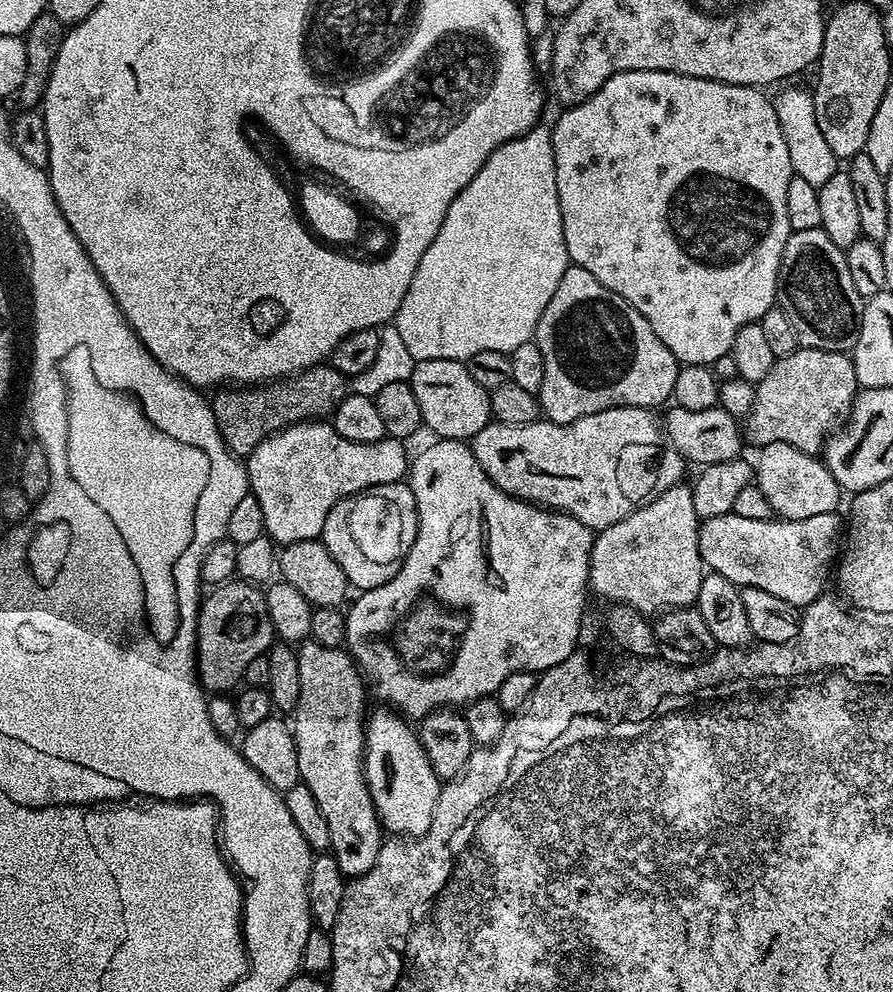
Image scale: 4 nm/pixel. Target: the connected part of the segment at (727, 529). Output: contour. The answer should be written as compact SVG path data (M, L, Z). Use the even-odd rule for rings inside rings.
M730 511L724 516L715 516L701 523L698 546L705 565L713 573L722 575L740 588L766 590L766 594L775 594L777 598L782 598L782 602L790 602L798 610L803 610L825 595L824 583L830 580L830 569L837 563L842 548L842 520L838 517L836 512L827 512L801 520L759 520L738 518Z

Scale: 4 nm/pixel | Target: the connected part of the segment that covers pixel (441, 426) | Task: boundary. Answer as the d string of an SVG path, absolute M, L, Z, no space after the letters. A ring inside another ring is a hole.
M422 360L415 367L412 376L410 375L410 383L414 390L414 398L418 398L418 410L425 429L437 432L437 437L446 440L468 442L474 434L478 434L478 430L482 430L493 419L489 389L478 386L478 382L470 378L467 363L459 360Z

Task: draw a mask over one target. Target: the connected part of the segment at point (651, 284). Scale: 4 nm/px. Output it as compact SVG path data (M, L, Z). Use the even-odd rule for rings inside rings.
M634 70L633 72L614 74L614 78L607 80L593 96L586 98L581 104L565 107L563 109L564 113L557 118L556 124L551 125L554 166L556 167L556 181L558 182L558 202L562 210L562 226L564 227L569 261L575 267L590 270L590 274L594 274L594 278L598 278L598 282L602 282L602 286L606 286L610 290L614 290L614 294L626 298L626 302L630 302L630 306L634 306L634 310L638 310L638 314L642 314L642 318L646 318L650 322L650 330L654 330L654 334L658 334L658 338L662 338L664 345L676 355L677 361L681 365L702 364L712 366L715 365L715 360L720 360L723 356L725 359L732 351L732 343L738 334L738 330L742 330L742 326L747 324L757 323L762 318L762 314L766 314L766 310L770 310L776 304L776 287L778 286L778 270L782 262L782 250L786 250L786 242L792 237L793 233L790 226L790 217L786 214L786 186L793 176L793 170L789 151L786 150L786 141L782 136L782 128L779 126L776 105L771 99L767 100L762 93L763 91L760 88L747 88L741 84L723 84L717 80L694 78L693 76L683 76L673 72L659 72L658 70Z

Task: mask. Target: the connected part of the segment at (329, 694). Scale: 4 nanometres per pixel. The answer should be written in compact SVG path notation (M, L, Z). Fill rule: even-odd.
M309 638L299 645L296 657L301 696L294 711L296 721L293 719L290 727L298 750L300 779L310 790L310 794L314 794L314 799L318 802L318 810L322 810L326 823L330 826L332 857L338 862L345 878L355 878L369 872L374 862L378 862L382 843L380 819L370 798L368 783L364 780L364 733L370 692L355 660L343 647L322 646L316 640Z

